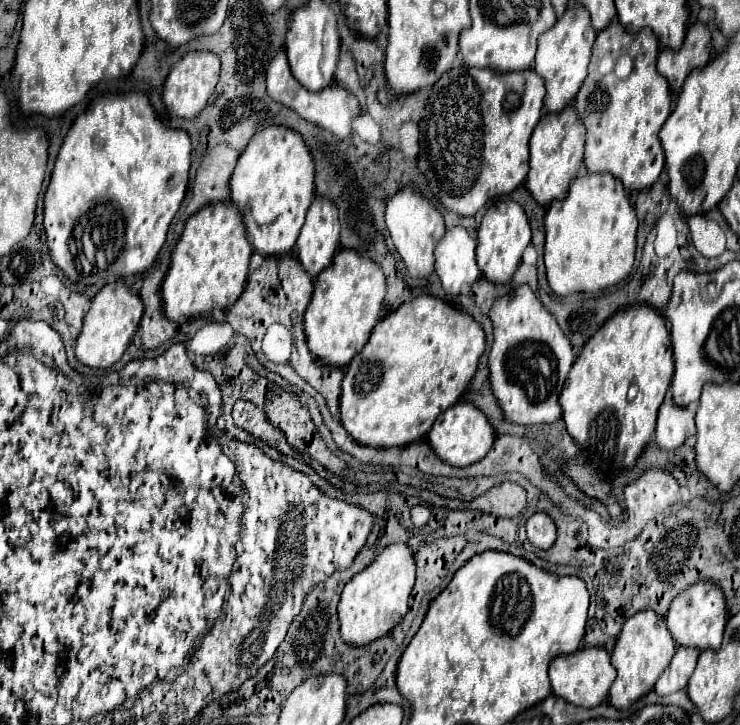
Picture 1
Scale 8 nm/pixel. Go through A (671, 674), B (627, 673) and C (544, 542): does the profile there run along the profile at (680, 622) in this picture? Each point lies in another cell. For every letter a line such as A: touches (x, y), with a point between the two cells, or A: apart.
A: touches (689, 646)
B: touches (669, 631)
C: apart

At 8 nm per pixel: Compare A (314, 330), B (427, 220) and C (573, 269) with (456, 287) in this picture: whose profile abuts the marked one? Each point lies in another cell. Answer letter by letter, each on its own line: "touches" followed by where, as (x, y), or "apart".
A: apart
B: touches (433, 250)
C: apart

